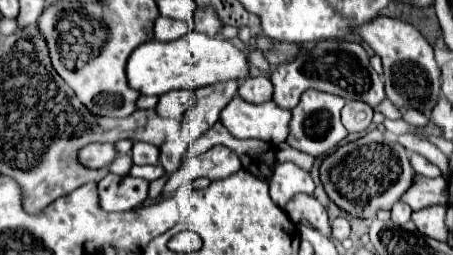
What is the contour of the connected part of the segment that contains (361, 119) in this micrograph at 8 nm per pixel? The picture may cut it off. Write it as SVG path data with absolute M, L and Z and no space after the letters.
M348 101L342 109L342 125L350 133L364 133L372 125L372 107L362 101Z

